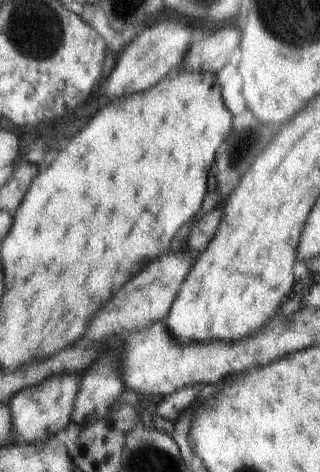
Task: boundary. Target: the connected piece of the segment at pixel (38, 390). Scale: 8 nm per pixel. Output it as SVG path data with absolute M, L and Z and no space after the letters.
M78 374L50 376L42 384L30 386L12 398L10 410L12 410L12 418L14 418L14 428L16 428L16 440L20 444L48 440L68 426L75 407L77 392L80 390L80 378L82 376L78 376Z

